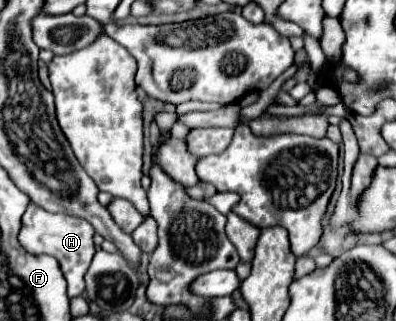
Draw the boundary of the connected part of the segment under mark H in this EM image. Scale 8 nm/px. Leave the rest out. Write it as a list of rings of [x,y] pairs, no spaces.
[[[30,204],[28,210],[22,216],[22,230],[20,230],[20,244],[30,250],[32,254],[50,254],[58,260],[60,270],[68,282],[68,296],[80,296],[84,292],[84,270],[88,270],[92,254],[94,254],[94,242],[92,242],[94,230],[92,226],[76,216],[68,214],[52,214],[46,210],[40,210],[38,206]]]

